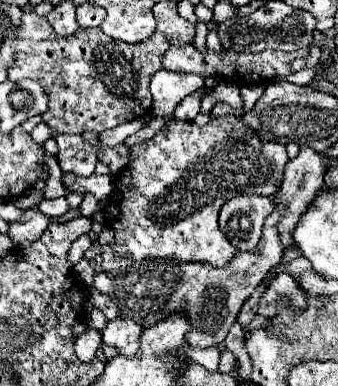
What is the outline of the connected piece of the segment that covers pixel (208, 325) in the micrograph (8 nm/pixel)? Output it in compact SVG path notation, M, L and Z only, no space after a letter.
M276 199L274 213L266 219L264 235L256 251L238 253L224 269L214 269L204 263L180 263L170 259L146 259L132 263L120 271L96 273L92 287L104 295L110 295L120 307L124 317L136 319L142 327L150 327L160 319L168 317L172 311L186 311L192 319L192 335L188 341L194 347L216 347L224 341L230 327L236 323L238 311L244 301L254 293L272 267L282 259L284 247L280 247L278 223L284 213L284 201Z

